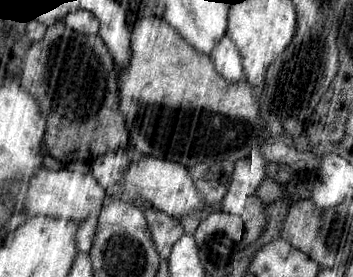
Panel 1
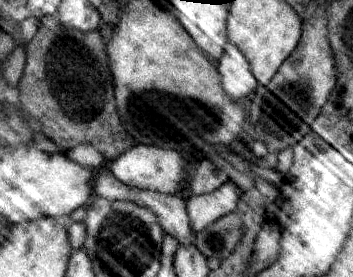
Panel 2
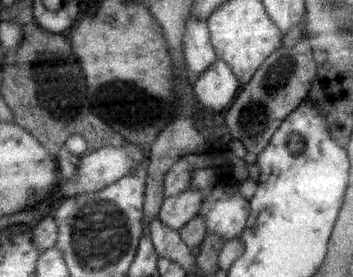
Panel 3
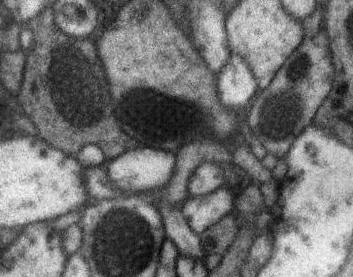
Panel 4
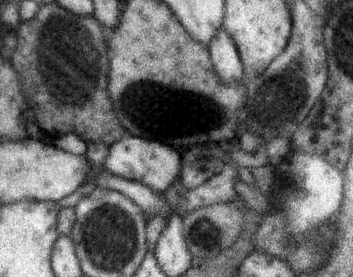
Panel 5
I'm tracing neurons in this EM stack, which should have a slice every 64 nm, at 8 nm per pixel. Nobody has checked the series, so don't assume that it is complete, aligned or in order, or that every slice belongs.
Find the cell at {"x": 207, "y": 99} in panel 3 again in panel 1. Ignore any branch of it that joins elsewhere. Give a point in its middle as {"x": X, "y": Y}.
{"x": 226, "y": 57}

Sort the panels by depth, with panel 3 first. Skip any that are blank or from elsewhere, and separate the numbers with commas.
3, 4, 2, 5, 1

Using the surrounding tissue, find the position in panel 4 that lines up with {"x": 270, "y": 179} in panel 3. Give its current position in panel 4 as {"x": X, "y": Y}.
{"x": 291, "y": 184}

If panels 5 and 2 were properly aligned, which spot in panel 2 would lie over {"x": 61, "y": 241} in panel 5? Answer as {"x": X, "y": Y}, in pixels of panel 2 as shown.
{"x": 77, "y": 253}

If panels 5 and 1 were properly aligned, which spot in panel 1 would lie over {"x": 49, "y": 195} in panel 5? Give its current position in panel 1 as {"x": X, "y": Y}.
{"x": 61, "y": 218}

